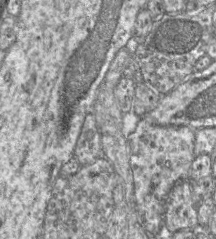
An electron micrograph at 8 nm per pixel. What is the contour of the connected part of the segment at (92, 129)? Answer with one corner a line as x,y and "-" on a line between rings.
88,113
84,119
73,156
81,166
89,165
102,156
101,133
95,116
91,113

